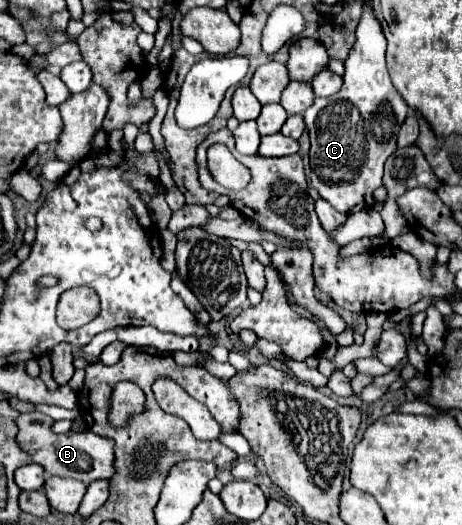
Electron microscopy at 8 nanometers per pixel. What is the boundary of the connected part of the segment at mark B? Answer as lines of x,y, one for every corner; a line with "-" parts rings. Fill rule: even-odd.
40,412
20,414
16,420
18,424
18,446
30,456
34,464
40,464
48,476
62,476
62,478
74,478
84,484
90,484
94,480
106,478
110,480
116,472
114,468
114,444
108,438
96,436
90,430
84,432
66,432
66,434
54,434
50,432
50,416
44,416

